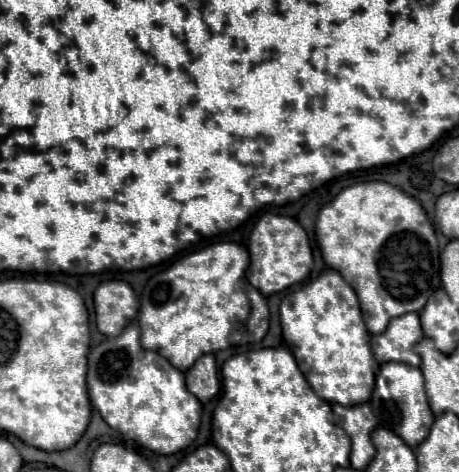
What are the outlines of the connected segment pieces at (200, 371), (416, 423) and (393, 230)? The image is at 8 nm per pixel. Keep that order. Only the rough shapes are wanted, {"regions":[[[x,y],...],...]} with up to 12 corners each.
{"regions":[[[214,354],[196,360],[186,386],[202,404],[216,398],[220,378]],[[382,364],[378,424],[410,448],[434,424],[420,368]],[[392,184],[316,218],[372,334],[440,288],[436,232]]]}

